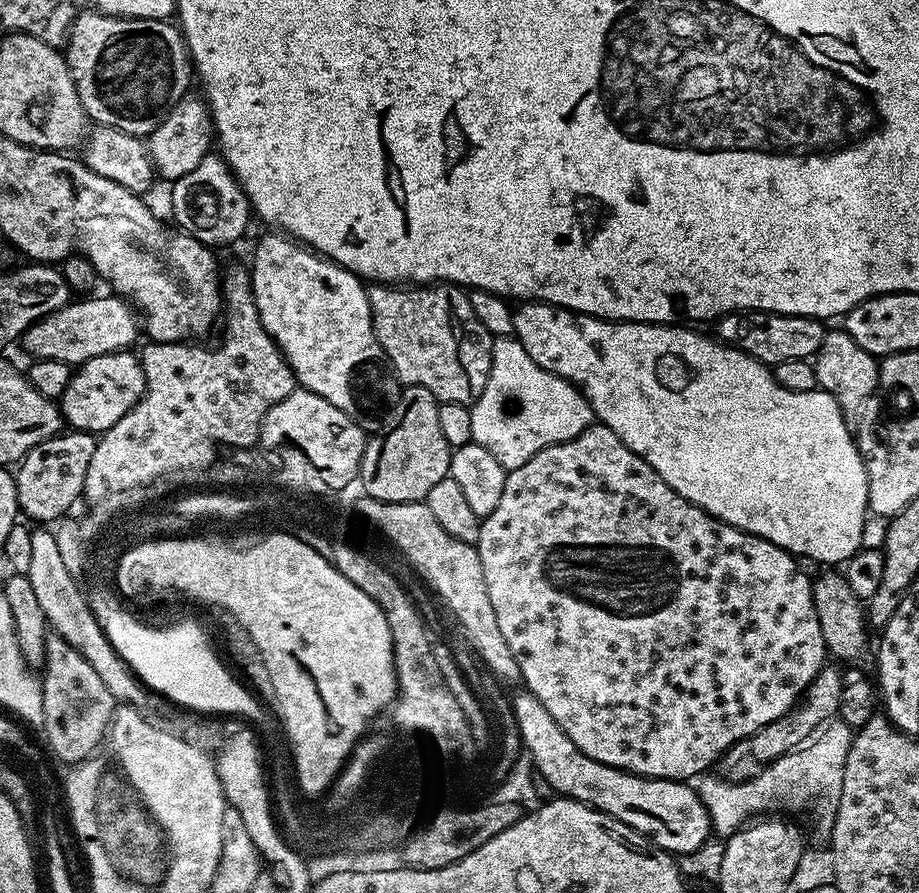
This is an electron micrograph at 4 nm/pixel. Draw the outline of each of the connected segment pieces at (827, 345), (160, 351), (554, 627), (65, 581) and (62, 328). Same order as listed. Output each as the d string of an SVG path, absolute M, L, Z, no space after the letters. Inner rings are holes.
M843 330L825 331L822 346L818 346L814 357L816 382L821 392L829 392L844 412L848 425L855 425L857 417L866 404L866 398L877 395L880 388L880 365L877 357L872 356L850 334Z
M232 264L229 268L225 267L223 269L222 320L223 324L225 323L224 333L220 336L220 344L214 345L213 348L207 348L204 342L181 342L178 344L148 342L145 343L144 349L139 349L140 365L144 371L144 393L139 402L128 413L122 418L118 418L118 422L114 422L114 426L110 426L110 430L99 433L96 445L92 451L92 457L86 466L83 495L85 501L93 502L100 498L105 498L106 494L110 494L111 491L125 491L128 487L150 484L158 475L166 475L170 470L205 468L217 459L216 444L229 444L232 448L248 448L251 444L254 444L254 446L260 444L260 431L262 430L262 422L266 418L266 414L271 408L278 406L278 402L282 402L282 398L286 398L290 393L296 391L298 385L291 366L280 353L279 346L274 342L274 338L270 338L270 334L266 334L266 326L262 326L262 318L258 314L258 306L254 302L254 294L252 293L252 273L245 265L243 268L240 264Z
M593 422L589 428L582 430L582 434L578 434L561 444L546 446L546 450L538 450L538 454L534 454L534 458L530 458L530 462L522 462L522 466L511 469L506 478L506 486L502 486L502 498L498 502L498 506L490 515L481 519L478 542L474 547L482 562L482 574L486 578L486 594L490 594L490 606L494 606L494 618L498 618L498 630L502 630L502 638L506 638L506 646L510 646L510 654L514 658L514 662L518 662L523 687L533 696L536 696L538 702L542 702L542 706L546 706L546 710L550 710L550 718L554 718L554 722L558 722L558 726L562 726L566 738L570 738L570 742L574 742L574 746L578 746L578 750L582 750L582 754L594 758L594 762L602 762L606 766L614 766L624 772L632 772L635 776L652 776L656 780L691 781L693 779L691 776L697 775L696 777L699 777L701 774L707 773L711 769L708 767L711 764L713 767L723 756L724 751L730 746L734 746L734 742L762 730L762 726L786 715L796 705L797 700L803 696L804 691L810 687L812 679L818 675L820 669L825 667L826 649L822 642L822 626L818 626L818 614L814 610L813 577L807 576L796 565L799 564L797 557L786 551L785 548L779 548L774 542L770 542L766 538L743 532L740 528L735 528L718 518L714 518L708 512L703 512L698 506L694 506L686 498L682 498L682 494L678 494L670 486L666 486L662 477L646 461L638 458L638 454L634 454L634 450L630 450L630 446L626 446L622 442L622 438L618 438L618 434L614 434L614 430L610 430L605 424Z
M37 527L30 538L30 566L26 574L30 578L30 586L34 586L38 603L42 605L42 614L48 620L48 628L55 635L66 638L66 642L70 642L70 646L74 646L74 650L78 650L78 654L82 654L82 658L90 662L90 667L98 673L98 678L102 678L106 690L110 690L117 702L141 710L147 709L149 689L108 641L104 627L96 621L96 615L88 604L85 589L76 585L77 577L72 576L62 562L55 531L48 529L47 532L44 528L47 527Z
M115 294L96 295L73 299L30 325L22 337L22 345L29 357L37 360L54 358L58 362L79 366L102 354L131 349L136 340L136 328L138 332L138 316L132 305Z

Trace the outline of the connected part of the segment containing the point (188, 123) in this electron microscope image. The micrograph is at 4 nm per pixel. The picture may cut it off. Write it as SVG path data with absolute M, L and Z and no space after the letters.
M186 94L174 107L168 111L167 118L160 123L153 132L149 132L146 137L146 147L148 156L152 159L152 167L155 175L160 176L167 182L174 182L198 162L202 162L204 156L209 155L214 144L214 129L212 127L212 116L208 113L207 103L199 95Z

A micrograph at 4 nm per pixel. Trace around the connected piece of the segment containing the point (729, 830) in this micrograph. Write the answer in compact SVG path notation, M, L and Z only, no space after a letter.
M836 718L825 724L803 746L782 754L777 760L771 760L754 776L730 780L720 774L705 775L699 781L698 791L700 801L708 811L712 832L720 835L720 838L727 838L753 818L780 810L776 808L809 808L824 834L831 833L842 794L846 754L850 754L853 735L853 729Z

